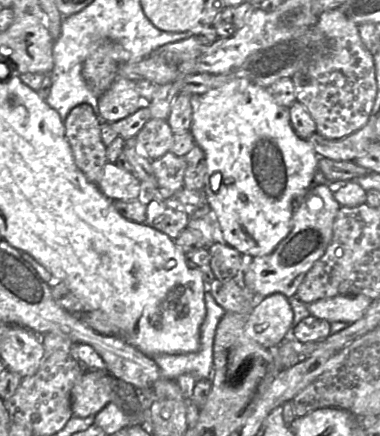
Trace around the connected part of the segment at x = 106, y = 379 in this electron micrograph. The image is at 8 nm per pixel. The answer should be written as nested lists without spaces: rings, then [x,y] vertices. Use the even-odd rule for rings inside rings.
[[[84,369],[71,391],[74,417],[96,415],[114,399],[112,379],[106,371]]]

